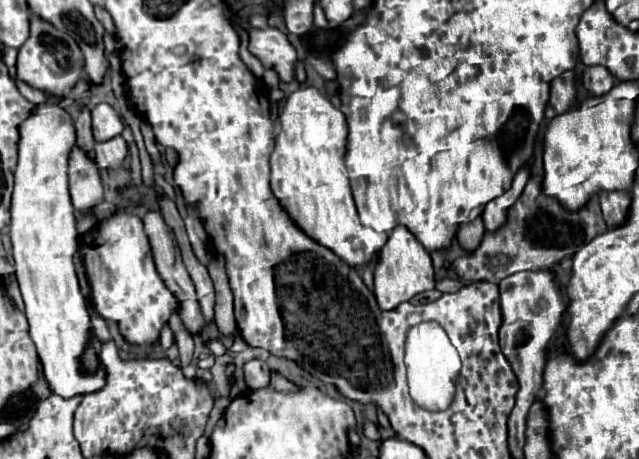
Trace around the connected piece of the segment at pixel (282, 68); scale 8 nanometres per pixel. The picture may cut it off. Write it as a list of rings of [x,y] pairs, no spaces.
[[[277,28],[249,30],[249,52],[261,60],[265,68],[273,68],[283,82],[293,78],[293,66],[297,62],[297,52],[289,44],[287,36]]]

